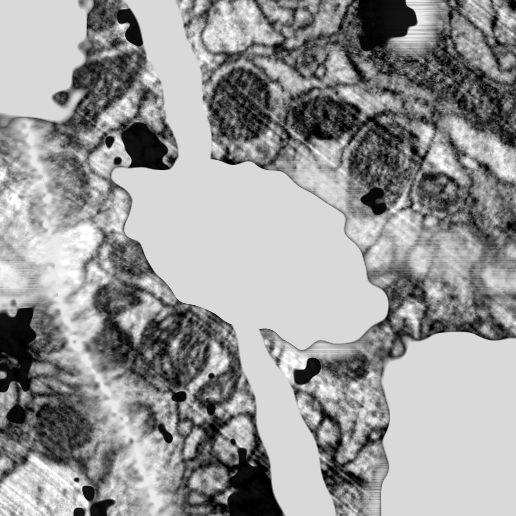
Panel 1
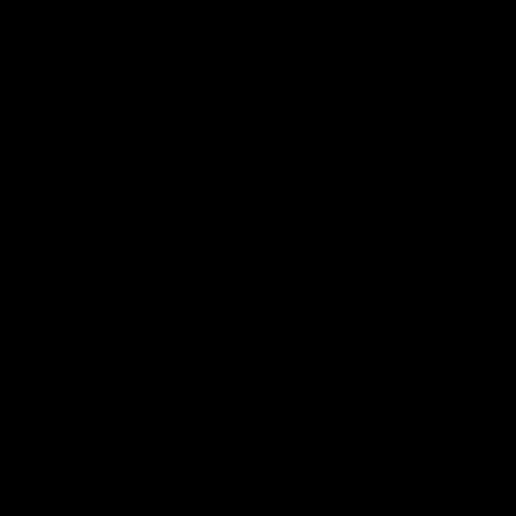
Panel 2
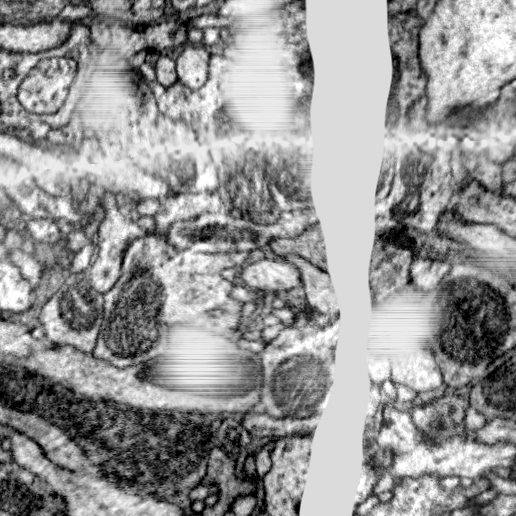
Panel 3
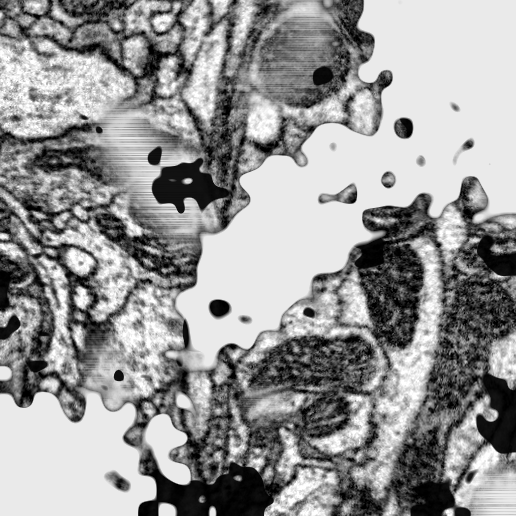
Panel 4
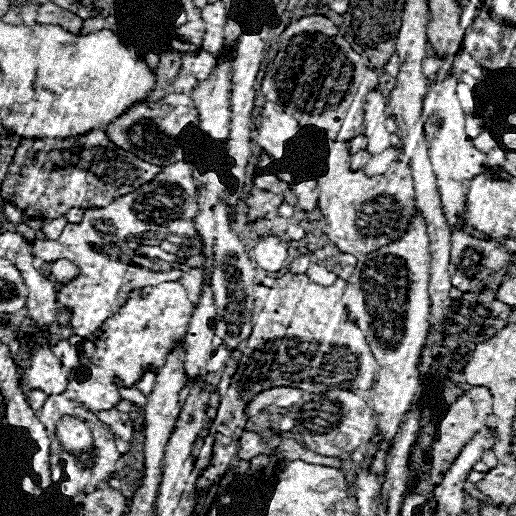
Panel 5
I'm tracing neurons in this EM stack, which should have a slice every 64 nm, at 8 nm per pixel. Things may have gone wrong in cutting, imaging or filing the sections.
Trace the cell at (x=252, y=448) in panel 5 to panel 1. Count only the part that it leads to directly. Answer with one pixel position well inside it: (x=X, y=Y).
(x=499, y=278)

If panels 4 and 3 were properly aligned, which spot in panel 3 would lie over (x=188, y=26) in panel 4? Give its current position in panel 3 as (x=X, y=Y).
(x=514, y=215)

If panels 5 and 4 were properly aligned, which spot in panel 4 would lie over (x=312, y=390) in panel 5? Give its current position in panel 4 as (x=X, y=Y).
(x=317, y=391)

